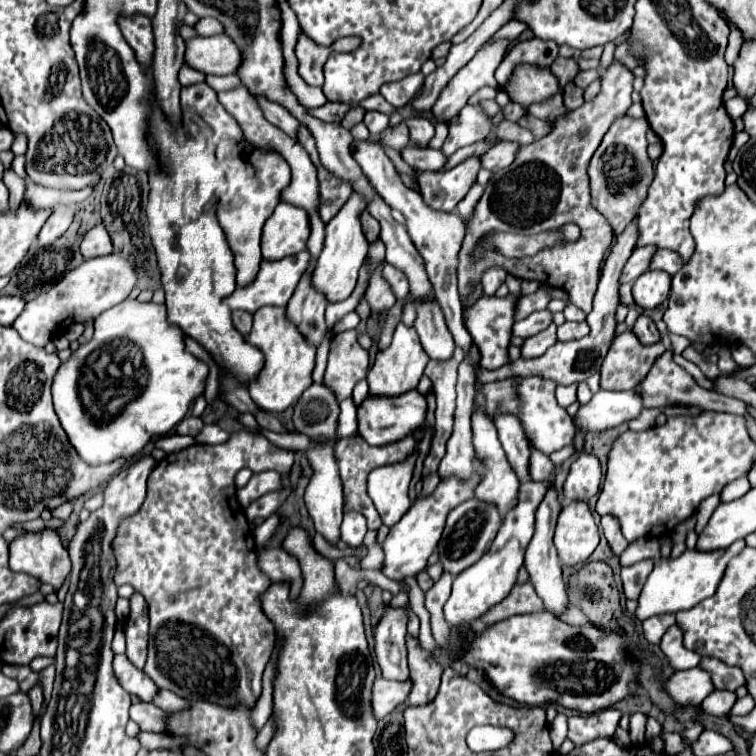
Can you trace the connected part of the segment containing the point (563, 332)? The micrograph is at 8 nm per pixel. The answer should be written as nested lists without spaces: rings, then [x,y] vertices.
[[[586,321],[582,323],[564,323],[558,327],[558,339],[560,341],[572,341],[572,339],[582,339],[589,333],[589,326]]]

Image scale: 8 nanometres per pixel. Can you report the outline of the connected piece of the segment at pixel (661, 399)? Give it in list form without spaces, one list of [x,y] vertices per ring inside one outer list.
[[[666,351],[662,357],[658,357],[658,361],[654,363],[654,367],[650,369],[650,373],[646,375],[646,379],[640,385],[642,389],[642,405],[646,409],[652,407],[666,407],[666,405],[696,405],[700,409],[710,409],[710,411],[726,411],[726,413],[734,413],[734,415],[744,415],[748,411],[748,407],[740,401],[740,399],[732,399],[726,395],[720,395],[716,391],[708,391],[704,387],[700,387],[692,375],[688,375],[680,365],[676,365],[672,361],[672,351]]]

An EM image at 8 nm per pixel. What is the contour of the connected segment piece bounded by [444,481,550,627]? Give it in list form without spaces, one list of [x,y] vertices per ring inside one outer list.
[[[524,481],[524,483],[520,483],[518,505],[514,505],[514,509],[510,509],[510,513],[506,513],[506,517],[502,519],[498,535],[492,541],[488,553],[484,553],[478,563],[474,563],[472,567],[468,567],[466,571],[462,571],[460,575],[454,577],[452,593],[444,605],[444,617],[452,627],[468,625],[470,621],[484,615],[492,605],[500,603],[510,593],[512,585],[516,583],[518,569],[524,563],[524,551],[526,551],[526,547],[534,535],[536,509],[542,503],[548,487],[550,487],[548,481]]]

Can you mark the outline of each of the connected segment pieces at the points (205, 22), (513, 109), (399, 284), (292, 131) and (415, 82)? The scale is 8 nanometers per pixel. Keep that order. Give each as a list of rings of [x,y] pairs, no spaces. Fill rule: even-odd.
[[[206,17],[206,19],[200,19],[198,25],[196,25],[196,31],[202,35],[202,37],[210,37],[210,35],[218,35],[218,33],[224,33],[222,29],[222,23]]]
[[[508,103],[508,105],[504,107],[504,115],[506,115],[508,121],[520,121],[520,119],[526,115],[526,111],[524,111],[524,107],[518,105],[518,103]]]
[[[386,265],[386,267],[382,269],[382,277],[388,281],[390,289],[394,291],[394,295],[396,295],[398,299],[404,299],[404,297],[408,297],[410,285],[408,285],[408,281],[406,281],[406,275],[404,275],[402,271],[394,269],[392,265]]]
[[[256,95],[256,101],[258,101],[258,107],[262,109],[264,117],[270,123],[274,123],[276,127],[280,127],[290,137],[296,137],[296,129],[298,129],[300,121],[286,107],[282,107],[282,105],[274,103],[274,101],[268,101],[266,97],[258,97],[258,95]]]
[[[414,73],[402,81],[396,81],[396,83],[390,83],[390,85],[382,85],[380,93],[382,97],[394,105],[396,109],[408,105],[420,91],[422,91],[422,85],[424,85],[424,75],[422,73]]]

